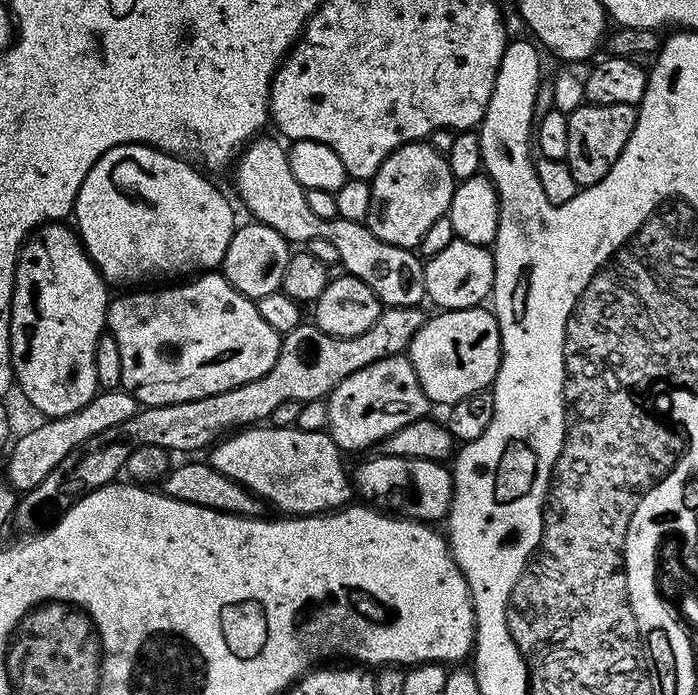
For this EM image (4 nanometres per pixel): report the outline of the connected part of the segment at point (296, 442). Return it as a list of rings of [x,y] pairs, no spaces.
[[[249,426],[243,430],[233,431],[225,435],[211,449],[212,457],[210,463],[218,474],[226,474],[226,478],[234,478],[243,488],[249,488],[261,501],[273,504],[281,508],[281,513],[288,516],[319,516],[326,512],[335,512],[337,508],[346,508],[354,500],[354,484],[350,479],[350,472],[344,469],[340,461],[342,452],[331,442],[316,444],[311,448],[308,444],[300,444],[302,433],[300,429],[293,426],[282,428],[271,426]]]

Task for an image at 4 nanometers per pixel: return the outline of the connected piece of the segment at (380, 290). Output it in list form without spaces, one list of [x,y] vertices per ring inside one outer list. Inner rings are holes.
[[[268,134],[251,141],[235,161],[236,192],[248,207],[253,221],[270,226],[286,238],[289,245],[304,246],[314,238],[326,238],[338,249],[339,267],[370,286],[384,308],[419,308],[426,300],[424,260],[411,248],[390,246],[368,229],[367,223],[349,220],[323,220],[310,211],[306,189],[290,174],[286,148]]]

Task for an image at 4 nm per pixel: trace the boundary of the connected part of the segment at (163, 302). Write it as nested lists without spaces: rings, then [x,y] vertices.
[[[209,270],[203,274],[197,275],[195,278],[185,279],[183,282],[176,282],[173,288],[156,288],[153,292],[132,292],[136,290],[128,290],[125,296],[120,296],[111,301],[108,305],[108,319],[106,321],[107,331],[114,338],[114,342],[118,342],[118,351],[122,357],[122,378],[120,379],[120,387],[124,391],[129,392],[136,399],[137,405],[153,408],[154,406],[166,406],[167,404],[177,404],[178,402],[190,402],[198,398],[206,398],[210,394],[222,394],[222,390],[234,390],[234,386],[242,386],[246,382],[254,382],[254,378],[262,378],[262,374],[266,374],[266,370],[270,370],[270,366],[274,366],[274,362],[280,353],[280,342],[282,334],[278,330],[274,330],[274,326],[270,326],[270,322],[266,322],[266,318],[262,318],[262,314],[258,314],[258,306],[255,300],[251,300],[249,296],[243,296],[238,290],[234,290],[234,286],[225,278],[223,271]]]

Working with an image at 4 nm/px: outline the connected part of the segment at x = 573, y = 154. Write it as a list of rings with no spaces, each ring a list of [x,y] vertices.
[[[581,102],[573,112],[567,113],[569,138],[566,162],[570,166],[570,174],[574,174],[577,186],[588,188],[592,184],[602,182],[602,178],[610,174],[610,166],[618,162],[626,142],[630,142],[630,134],[636,125],[637,115],[638,108],[635,104],[602,106],[587,102]]]

